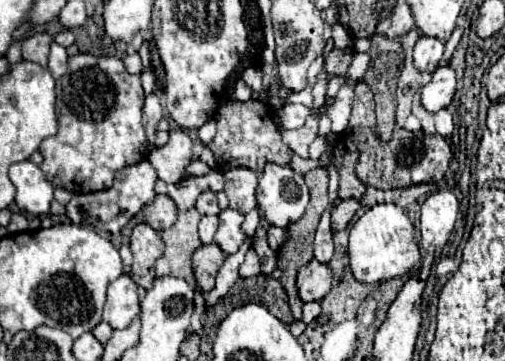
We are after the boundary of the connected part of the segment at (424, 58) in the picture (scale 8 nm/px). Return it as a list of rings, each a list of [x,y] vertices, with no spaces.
[[[420,37],[414,45],[414,67],[418,71],[434,73],[444,53],[444,43],[436,37]]]

